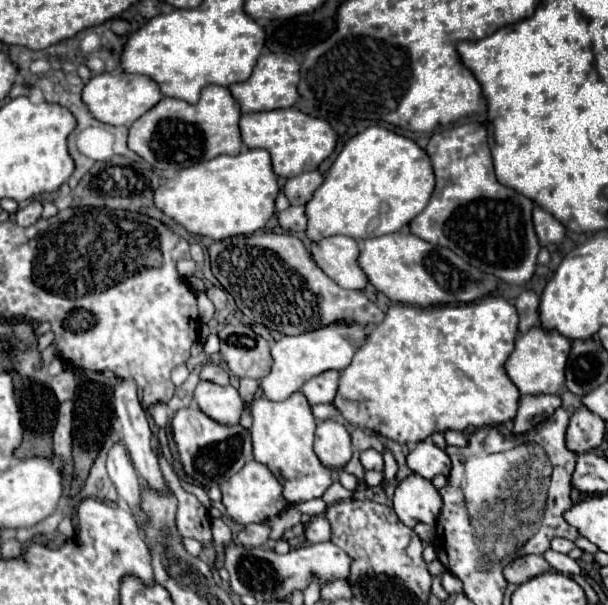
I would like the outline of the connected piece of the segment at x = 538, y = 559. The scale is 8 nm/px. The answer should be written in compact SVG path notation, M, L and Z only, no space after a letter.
M522 556L518 560L514 560L506 570L504 576L510 584L524 584L526 580L540 576L542 572L548 572L550 568L544 566L542 568L542 556Z

